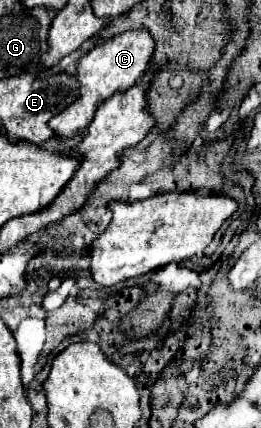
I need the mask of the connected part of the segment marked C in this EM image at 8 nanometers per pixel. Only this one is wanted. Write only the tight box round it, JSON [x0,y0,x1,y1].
[49,30,153,140]

